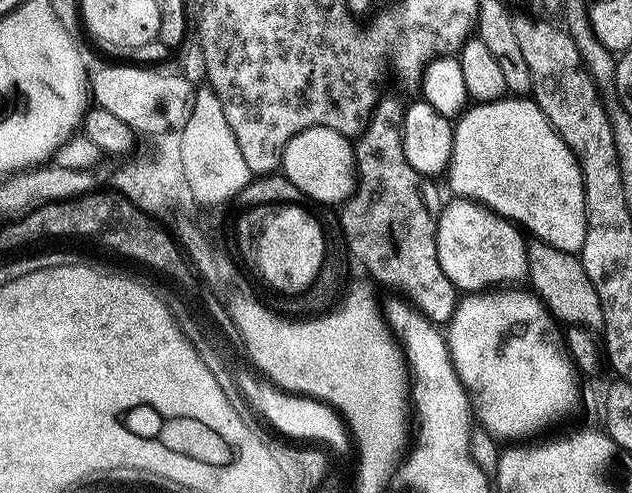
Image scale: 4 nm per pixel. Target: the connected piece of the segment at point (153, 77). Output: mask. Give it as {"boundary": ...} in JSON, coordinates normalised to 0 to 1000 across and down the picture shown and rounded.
{"boundary":[[[179,130],[174,138],[155,136],[144,154],[144,195],[152,217],[168,219],[182,239],[207,256],[212,270],[231,268],[255,276],[259,268],[278,270],[305,229],[309,170],[293,154],[274,146],[247,146],[242,138],[209,138],[204,130]]]}

